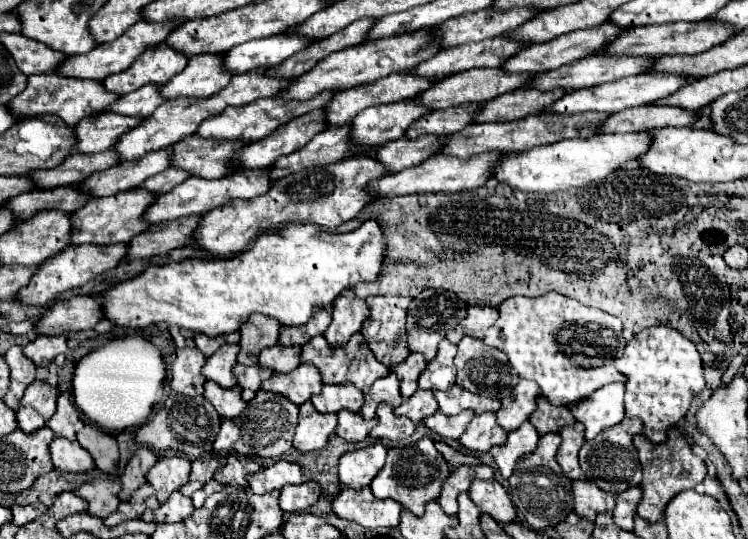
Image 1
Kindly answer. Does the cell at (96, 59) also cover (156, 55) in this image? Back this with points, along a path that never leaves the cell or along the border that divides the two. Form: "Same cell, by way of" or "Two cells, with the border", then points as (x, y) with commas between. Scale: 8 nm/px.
Two cells, with the border (101, 82), (114, 73), (121, 73), (123, 70), (128, 69), (140, 56), (140, 53), (143, 53), (148, 47), (165, 42)

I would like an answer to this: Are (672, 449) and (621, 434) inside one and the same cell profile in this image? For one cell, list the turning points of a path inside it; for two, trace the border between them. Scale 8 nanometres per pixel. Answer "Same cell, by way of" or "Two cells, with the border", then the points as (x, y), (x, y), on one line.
Two cells, with the border (640, 486), (643, 477), (643, 471), (640, 465), (637, 449), (634, 447), (633, 444), (633, 438), (637, 434), (642, 434)

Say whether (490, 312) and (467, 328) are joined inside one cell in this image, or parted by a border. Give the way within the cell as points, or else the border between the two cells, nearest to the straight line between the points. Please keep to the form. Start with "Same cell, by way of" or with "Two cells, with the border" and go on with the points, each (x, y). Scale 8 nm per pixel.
Same cell, by way of (479, 322)

